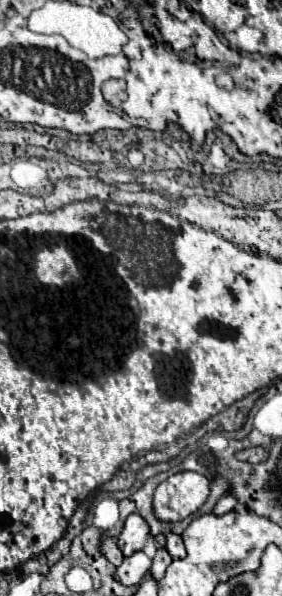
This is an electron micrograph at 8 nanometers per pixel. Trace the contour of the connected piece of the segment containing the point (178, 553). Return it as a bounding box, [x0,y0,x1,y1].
[167,534,185,558]

